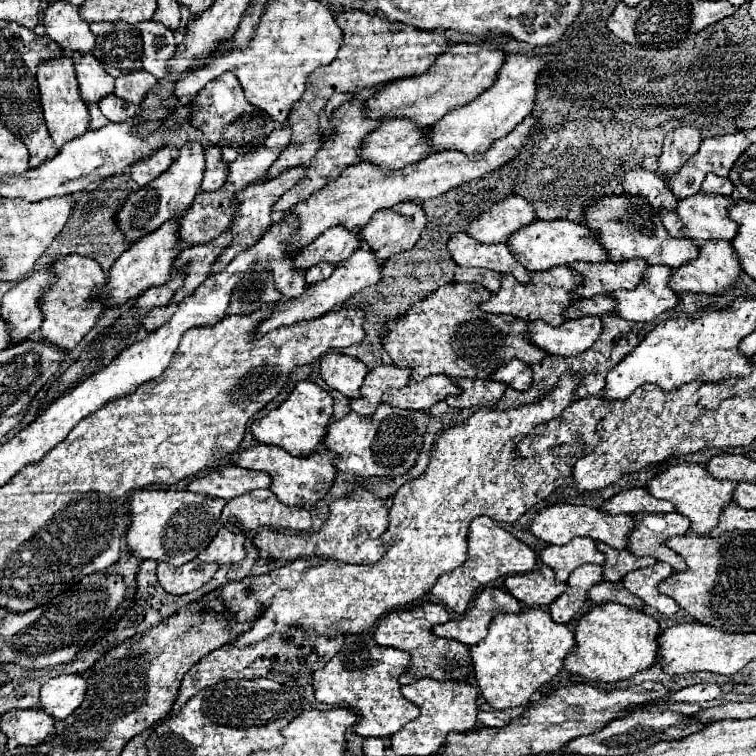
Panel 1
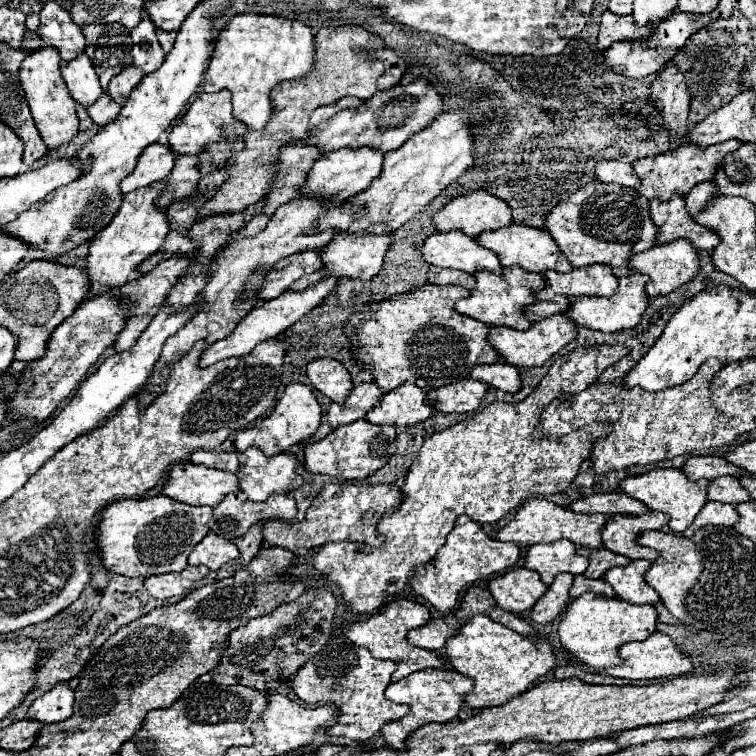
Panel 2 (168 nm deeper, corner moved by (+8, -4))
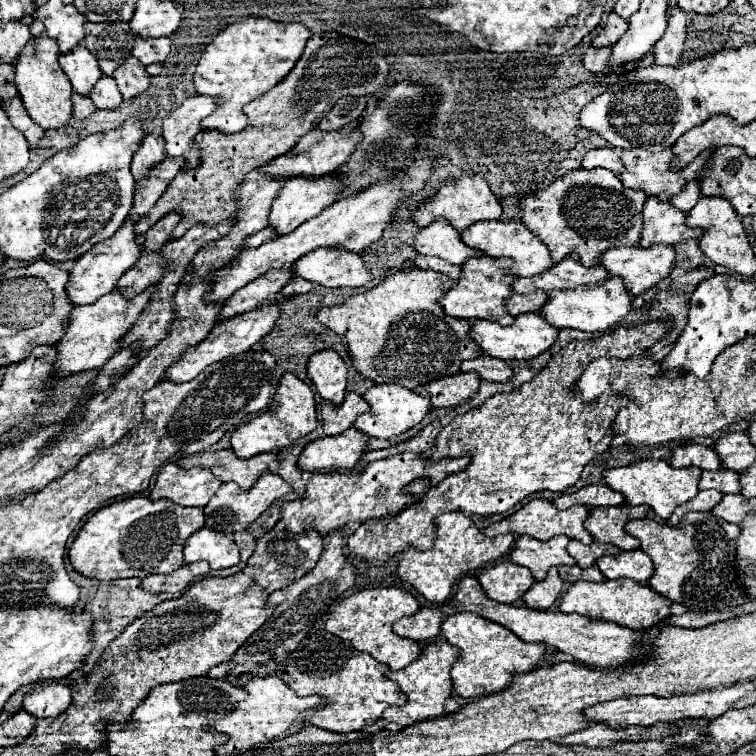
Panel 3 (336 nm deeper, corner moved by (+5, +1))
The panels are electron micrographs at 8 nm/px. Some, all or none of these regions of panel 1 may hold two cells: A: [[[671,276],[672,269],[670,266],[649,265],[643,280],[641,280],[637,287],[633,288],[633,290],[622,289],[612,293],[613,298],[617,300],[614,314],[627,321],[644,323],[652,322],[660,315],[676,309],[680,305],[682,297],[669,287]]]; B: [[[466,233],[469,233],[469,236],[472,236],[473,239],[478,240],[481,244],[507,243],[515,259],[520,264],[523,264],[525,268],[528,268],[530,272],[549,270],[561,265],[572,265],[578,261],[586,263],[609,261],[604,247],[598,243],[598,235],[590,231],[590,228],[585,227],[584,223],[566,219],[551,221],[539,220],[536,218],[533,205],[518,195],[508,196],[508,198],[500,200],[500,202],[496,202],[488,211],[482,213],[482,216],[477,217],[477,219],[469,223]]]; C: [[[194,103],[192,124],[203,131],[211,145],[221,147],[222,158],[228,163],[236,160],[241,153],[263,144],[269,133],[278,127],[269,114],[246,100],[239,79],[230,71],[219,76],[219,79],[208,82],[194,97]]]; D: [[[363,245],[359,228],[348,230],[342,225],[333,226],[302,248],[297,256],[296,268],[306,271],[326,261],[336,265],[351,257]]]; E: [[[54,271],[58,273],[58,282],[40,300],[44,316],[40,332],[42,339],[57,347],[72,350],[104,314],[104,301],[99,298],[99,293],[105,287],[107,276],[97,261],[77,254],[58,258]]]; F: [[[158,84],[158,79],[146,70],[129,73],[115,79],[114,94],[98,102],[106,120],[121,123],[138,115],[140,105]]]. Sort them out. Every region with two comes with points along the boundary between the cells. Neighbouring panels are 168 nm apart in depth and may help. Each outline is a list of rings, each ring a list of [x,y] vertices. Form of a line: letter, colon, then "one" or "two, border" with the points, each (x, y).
A: one
B: two, border (538, 219), (515, 231), (506, 242)
C: one
D: one
E: one
F: two, border (114, 95), (127, 100), (139, 106)

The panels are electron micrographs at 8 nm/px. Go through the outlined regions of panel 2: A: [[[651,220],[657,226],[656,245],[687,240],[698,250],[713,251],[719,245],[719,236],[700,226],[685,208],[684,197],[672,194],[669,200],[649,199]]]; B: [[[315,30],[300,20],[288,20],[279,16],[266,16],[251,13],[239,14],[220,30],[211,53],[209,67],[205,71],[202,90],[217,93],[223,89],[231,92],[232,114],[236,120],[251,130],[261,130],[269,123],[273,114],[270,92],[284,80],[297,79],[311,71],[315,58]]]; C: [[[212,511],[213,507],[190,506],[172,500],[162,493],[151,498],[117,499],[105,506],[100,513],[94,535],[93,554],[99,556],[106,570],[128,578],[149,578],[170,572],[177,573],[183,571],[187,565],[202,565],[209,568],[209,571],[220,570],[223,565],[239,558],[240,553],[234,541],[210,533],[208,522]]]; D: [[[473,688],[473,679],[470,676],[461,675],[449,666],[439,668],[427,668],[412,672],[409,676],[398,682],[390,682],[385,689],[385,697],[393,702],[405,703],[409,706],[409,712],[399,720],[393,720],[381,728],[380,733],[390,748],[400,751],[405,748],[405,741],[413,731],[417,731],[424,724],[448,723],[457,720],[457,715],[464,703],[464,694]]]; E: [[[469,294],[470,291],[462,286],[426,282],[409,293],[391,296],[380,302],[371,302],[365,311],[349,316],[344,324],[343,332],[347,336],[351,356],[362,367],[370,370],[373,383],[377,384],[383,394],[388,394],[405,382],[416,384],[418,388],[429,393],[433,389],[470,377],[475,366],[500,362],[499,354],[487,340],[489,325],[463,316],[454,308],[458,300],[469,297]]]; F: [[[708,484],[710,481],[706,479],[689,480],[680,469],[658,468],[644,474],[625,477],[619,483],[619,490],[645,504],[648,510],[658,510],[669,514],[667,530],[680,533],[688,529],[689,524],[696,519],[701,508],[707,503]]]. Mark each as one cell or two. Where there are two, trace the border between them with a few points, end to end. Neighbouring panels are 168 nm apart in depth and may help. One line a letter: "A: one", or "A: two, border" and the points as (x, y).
A: one
B: one
C: two, border (209, 533), (192, 548), (186, 557), (188, 564)
D: one
E: one
F: one

